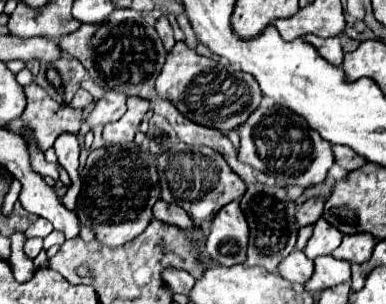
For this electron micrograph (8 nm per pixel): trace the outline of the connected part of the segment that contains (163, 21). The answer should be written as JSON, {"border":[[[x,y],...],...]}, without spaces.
{"border":[[[161,16],[161,18],[155,22],[155,30],[157,30],[159,38],[163,40],[163,44],[165,44],[167,52],[169,52],[169,50],[173,48],[173,44],[175,44],[175,38],[173,38],[173,30],[171,30],[171,26],[169,26],[169,22],[167,22],[167,16]]]}

